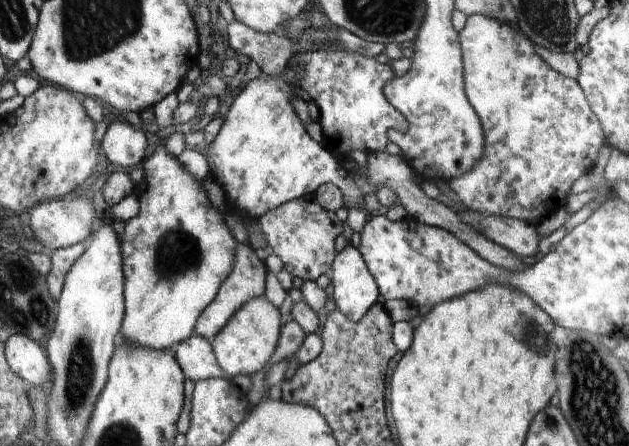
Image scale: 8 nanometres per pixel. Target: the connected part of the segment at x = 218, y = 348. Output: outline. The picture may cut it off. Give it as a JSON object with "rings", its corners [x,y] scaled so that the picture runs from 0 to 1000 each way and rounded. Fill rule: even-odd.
{"rings":[[[420,661],[394,670],[339,762],[337,785],[345,814],[362,836],[367,852],[375,841],[397,843],[412,832],[434,796],[447,735],[444,695],[428,679]]]}

